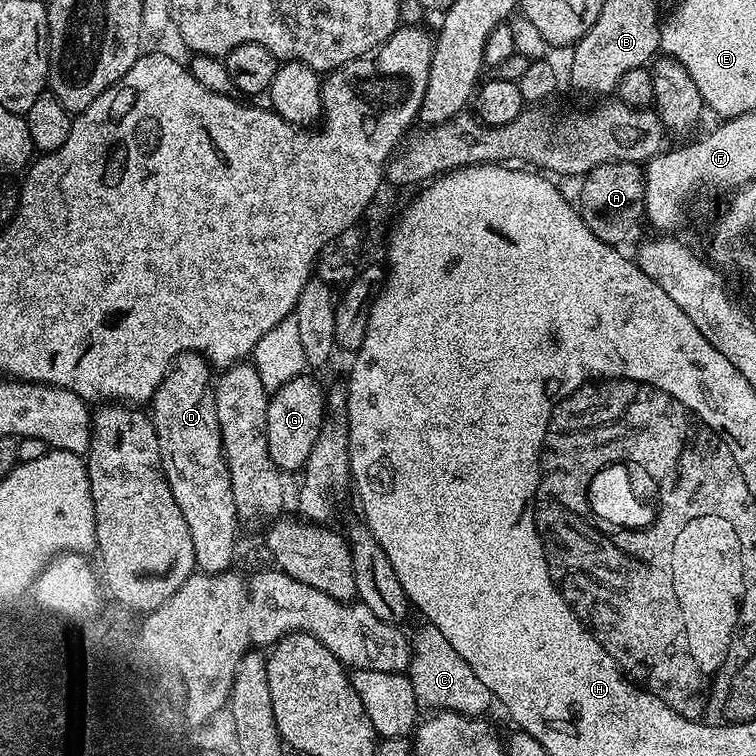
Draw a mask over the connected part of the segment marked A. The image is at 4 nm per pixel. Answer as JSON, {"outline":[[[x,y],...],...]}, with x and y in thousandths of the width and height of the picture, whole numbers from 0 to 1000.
{"outline":[[[810,212],[804,217],[792,217],[784,228],[771,234],[767,249],[767,287],[780,299],[780,304],[796,320],[825,325],[845,299],[847,291],[853,290],[852,258],[852,222],[844,217],[835,217],[827,212]]]}

